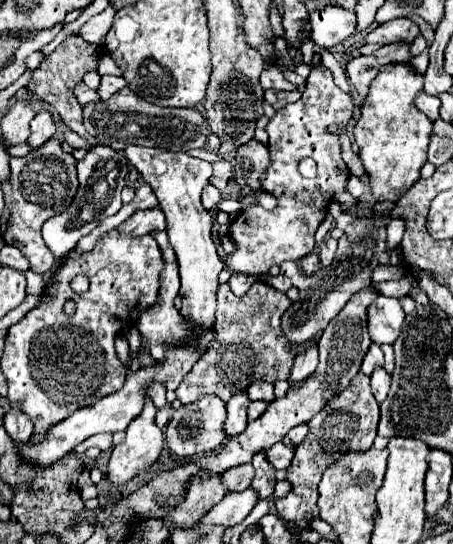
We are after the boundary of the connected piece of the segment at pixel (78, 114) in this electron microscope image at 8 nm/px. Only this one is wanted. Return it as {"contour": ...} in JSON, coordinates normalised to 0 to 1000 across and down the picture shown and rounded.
{"contour":[[[152,66],[135,85],[126,85],[126,92],[117,99],[108,99],[91,118],[86,125],[73,132],[73,143],[64,147],[60,154],[60,165],[68,173],[77,173],[86,184],[99,184],[108,188],[126,206],[130,213],[139,217],[139,224],[170,246],[179,250],[196,250],[188,232],[183,232],[183,202],[179,202],[179,191],[170,188],[161,165],[174,151],[183,151],[183,140],[196,132],[196,129],[214,129],[219,121],[219,110],[223,110],[223,85],[214,81],[196,81],[188,77],[179,66]]]}

